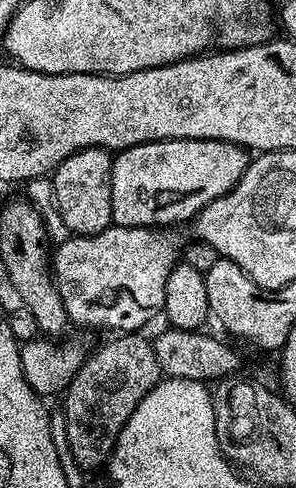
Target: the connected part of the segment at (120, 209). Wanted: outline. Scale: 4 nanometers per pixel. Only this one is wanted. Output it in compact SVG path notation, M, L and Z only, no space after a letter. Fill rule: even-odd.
M171 138L168 142L142 142L118 151L111 159L111 221L116 226L171 228L175 222L190 223L213 200L225 196L241 180L249 154L244 147L221 140Z

